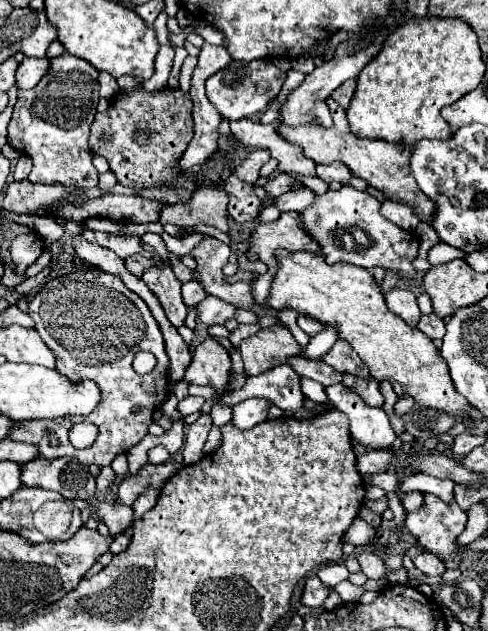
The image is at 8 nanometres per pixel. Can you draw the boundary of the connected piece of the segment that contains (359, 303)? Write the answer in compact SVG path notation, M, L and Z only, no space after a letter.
M295 252L279 258L279 270L271 284L269 304L273 310L293 308L309 314L321 324L335 324L339 338L345 338L359 358L367 364L371 376L389 380L399 396L411 396L419 406L447 412L463 422L471 418L471 404L455 390L449 366L427 334L411 328L387 308L381 288L369 270L351 264L327 264L321 254Z

